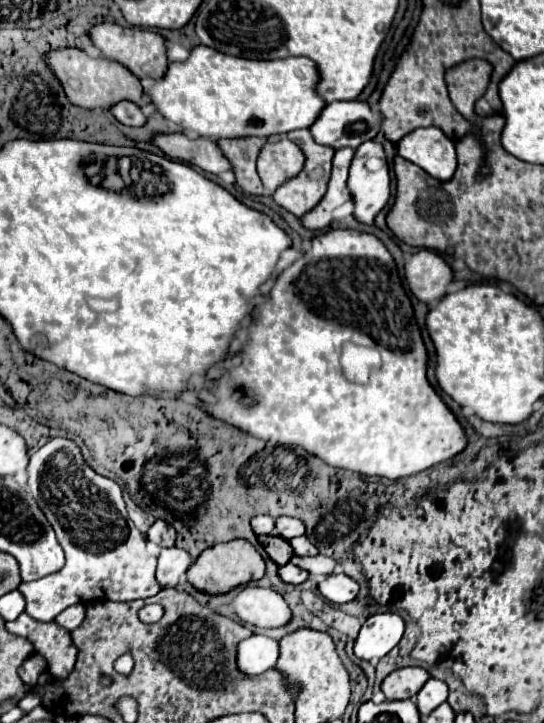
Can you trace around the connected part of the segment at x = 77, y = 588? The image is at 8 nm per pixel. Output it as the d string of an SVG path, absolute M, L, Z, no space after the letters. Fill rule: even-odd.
M56 437L40 447L28 465L28 487L32 497L36 499L38 507L44 511L48 523L56 531L56 539L66 553L66 565L56 571L54 575L46 575L38 581L20 583L18 591L26 599L26 613L38 621L52 621L58 613L66 607L76 603L92 603L92 601L134 601L134 599L148 599L160 591L160 585L154 577L156 571L156 557L146 553L146 541L136 529L136 525L128 519L122 489L116 481L98 475L82 457L80 447L66 439Z

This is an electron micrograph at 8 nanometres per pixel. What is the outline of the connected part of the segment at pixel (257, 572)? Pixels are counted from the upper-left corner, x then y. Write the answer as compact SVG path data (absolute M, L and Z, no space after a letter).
M234 539L230 543L216 543L216 547L208 547L206 551L202 551L202 555L190 565L186 575L188 581L198 591L226 593L236 585L244 585L252 579L260 579L264 575L264 559L246 539Z

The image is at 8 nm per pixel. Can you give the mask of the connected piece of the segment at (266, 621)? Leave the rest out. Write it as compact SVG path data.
M244 587L232 601L234 613L256 627L280 627L290 619L290 609L280 593L262 587Z

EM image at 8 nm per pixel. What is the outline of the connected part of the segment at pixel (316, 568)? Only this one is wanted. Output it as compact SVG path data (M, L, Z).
M316 555L316 557L292 557L290 563L298 565L300 569L306 569L314 575L320 575L320 577L326 577L330 575L334 569L336 569L336 561L326 557L326 555Z

